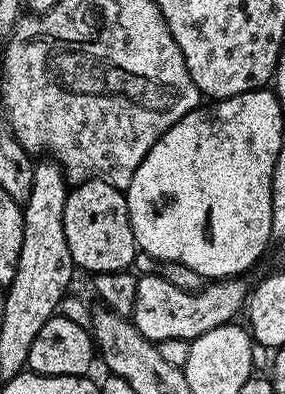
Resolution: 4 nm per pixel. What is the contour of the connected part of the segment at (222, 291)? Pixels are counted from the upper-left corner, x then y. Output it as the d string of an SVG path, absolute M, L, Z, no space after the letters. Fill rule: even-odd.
M160 273L141 274L137 278L135 290L135 308L131 315L131 321L135 328L142 333L147 340L160 344L163 340L187 340L192 342L194 338L203 336L203 332L211 332L211 328L228 326L234 321L237 313L244 311L247 306L247 299L251 293L250 283L245 283L244 277L219 278L202 285L200 290L184 290L175 288L175 284L168 282L161 277Z

